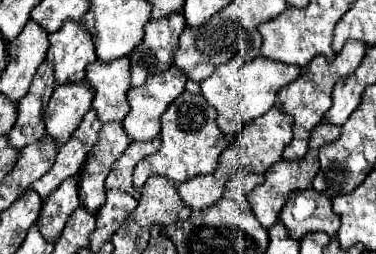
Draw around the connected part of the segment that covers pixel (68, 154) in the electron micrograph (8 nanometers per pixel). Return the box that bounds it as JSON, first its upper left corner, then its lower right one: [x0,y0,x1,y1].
[31,110,101,198]

